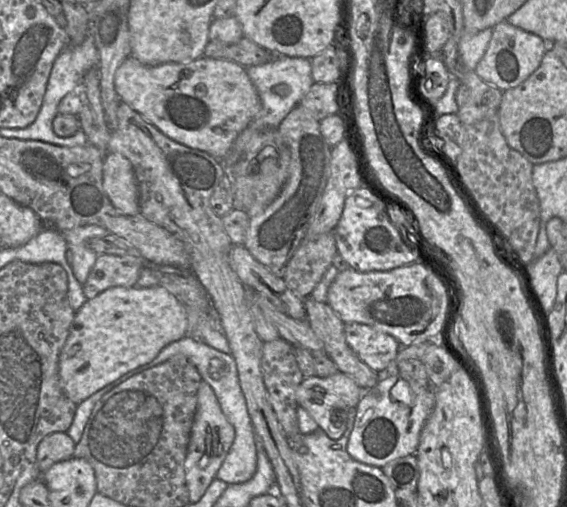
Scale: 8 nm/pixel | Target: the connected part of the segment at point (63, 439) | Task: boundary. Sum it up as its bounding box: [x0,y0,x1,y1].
[37,432,75,473]

